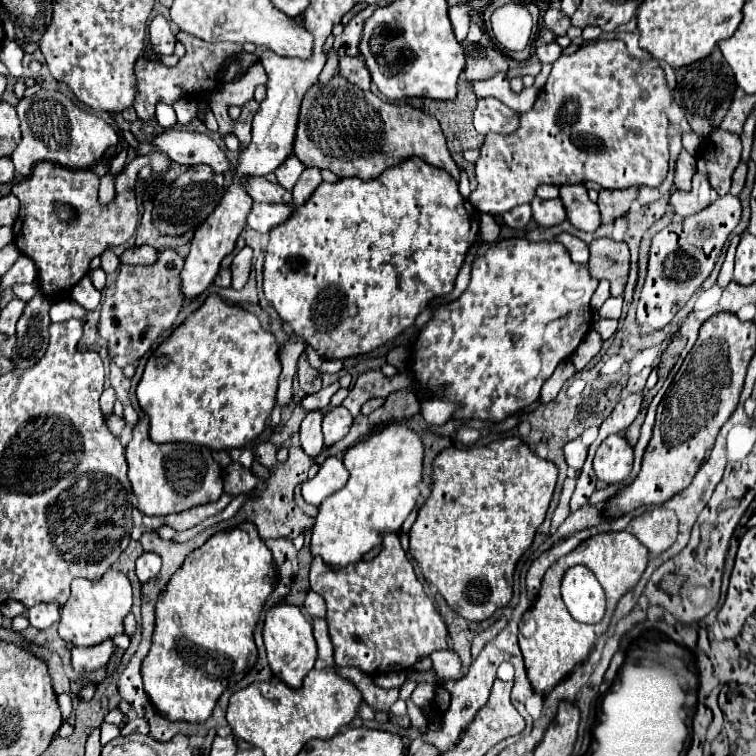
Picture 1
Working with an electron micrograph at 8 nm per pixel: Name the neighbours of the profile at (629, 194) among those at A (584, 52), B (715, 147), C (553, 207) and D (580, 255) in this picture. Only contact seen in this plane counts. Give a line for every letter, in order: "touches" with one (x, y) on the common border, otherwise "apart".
A: touches (621, 189)
B: apart
C: apart
D: apart

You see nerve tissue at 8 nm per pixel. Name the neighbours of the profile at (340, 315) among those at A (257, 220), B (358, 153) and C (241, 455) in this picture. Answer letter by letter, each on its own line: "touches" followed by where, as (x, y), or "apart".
A: touches (282, 222)
B: touches (398, 164)
C: apart

